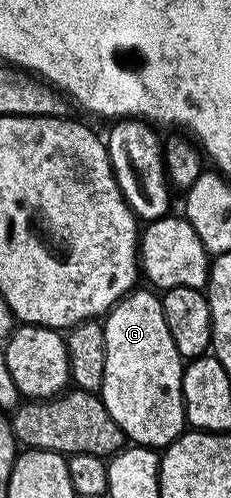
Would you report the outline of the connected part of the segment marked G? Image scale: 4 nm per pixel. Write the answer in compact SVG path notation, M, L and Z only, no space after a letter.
M141 289L126 294L104 315L107 368L103 368L99 393L111 420L119 424L130 443L164 448L187 430L183 400L186 363L171 340L160 297L152 289Z

